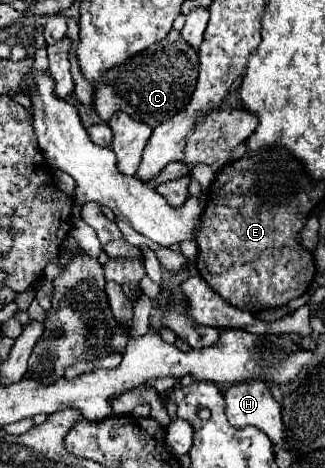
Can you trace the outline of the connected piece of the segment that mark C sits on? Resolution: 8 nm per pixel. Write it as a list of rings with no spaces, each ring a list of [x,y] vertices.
[[[153,44],[145,52],[129,58],[125,64],[105,74],[105,84],[99,84],[95,88],[93,108],[103,122],[109,122],[109,118],[121,110],[131,118],[141,120],[147,126],[155,128],[187,106],[195,90],[195,82],[199,74],[197,70],[199,70],[199,60],[193,48],[173,50],[169,54],[161,44]]]

